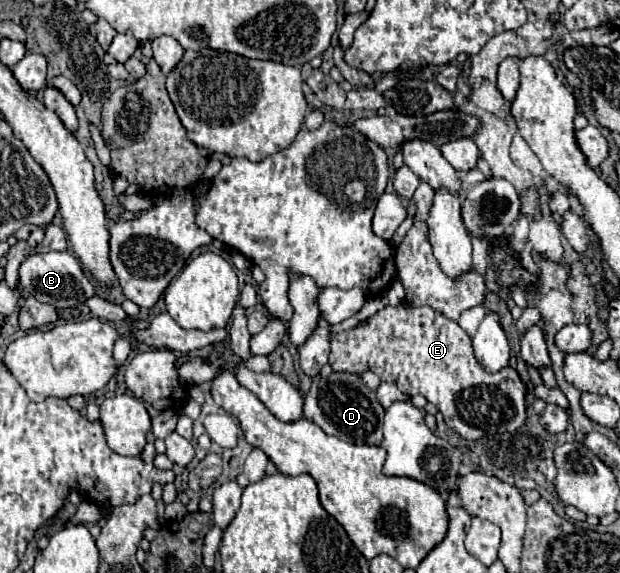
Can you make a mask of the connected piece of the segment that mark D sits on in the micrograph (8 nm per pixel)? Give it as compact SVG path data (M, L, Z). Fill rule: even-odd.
M332 372L328 378L314 376L312 388L304 398L304 418L318 424L326 434L338 436L340 440L352 444L374 444L382 442L384 426L384 408L376 398L376 392L370 390L360 374L352 372Z

